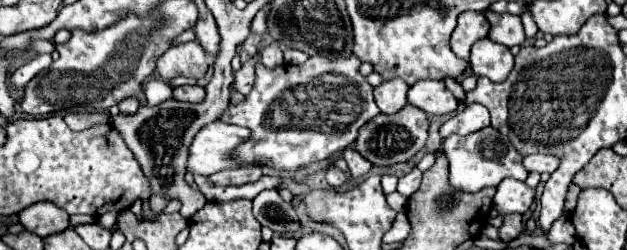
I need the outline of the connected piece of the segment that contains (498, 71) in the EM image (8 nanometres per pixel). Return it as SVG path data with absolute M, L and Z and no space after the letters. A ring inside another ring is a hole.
M482 38L474 42L470 54L470 68L476 76L486 76L492 82L504 82L514 68L514 56L502 44Z

